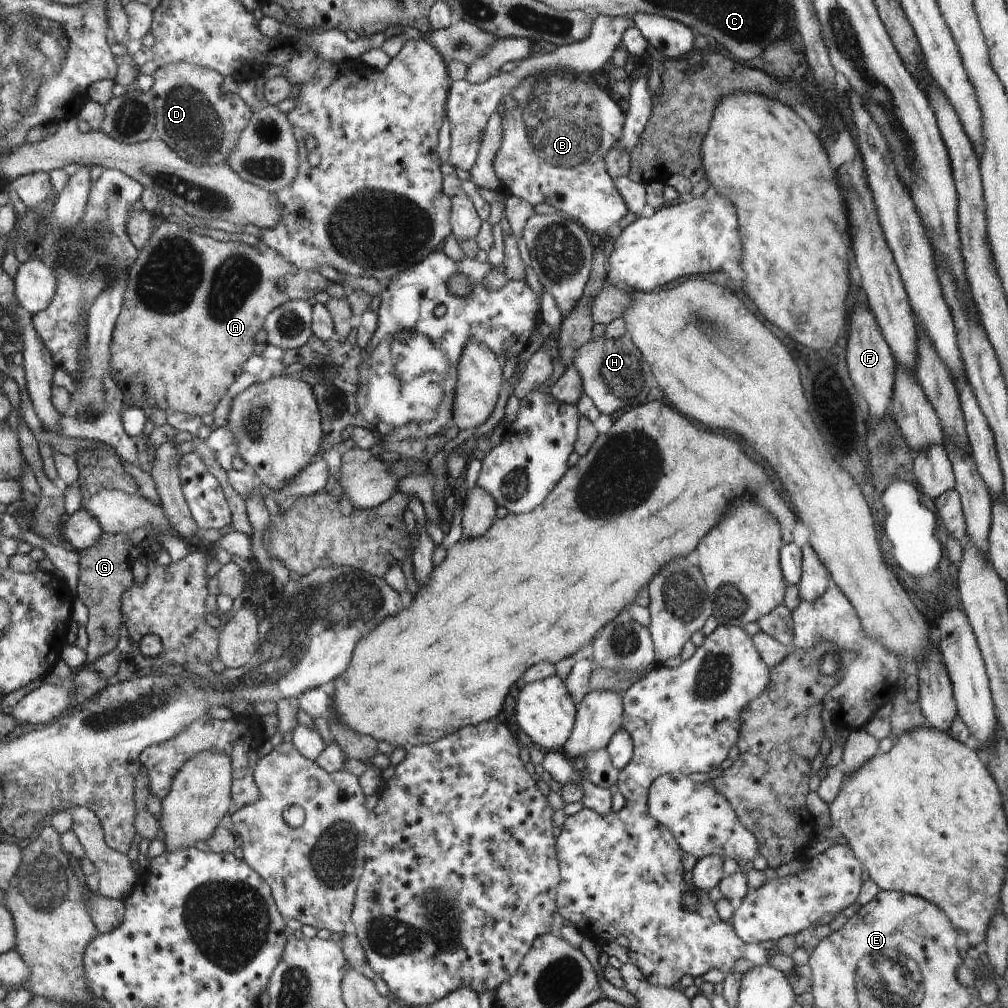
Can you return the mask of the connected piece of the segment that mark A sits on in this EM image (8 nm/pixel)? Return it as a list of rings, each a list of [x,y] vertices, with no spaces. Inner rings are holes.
[[[163,223],[156,228],[156,235],[152,234],[151,241],[144,248],[139,248],[139,257],[136,262],[127,270],[126,288],[124,288],[124,302],[122,302],[122,310],[116,320],[113,336],[110,344],[110,376],[114,383],[122,392],[125,407],[142,408],[148,416],[154,408],[156,410],[164,410],[168,415],[170,413],[181,412],[182,414],[198,415],[203,417],[211,414],[218,402],[222,400],[222,396],[228,392],[228,388],[238,380],[242,374],[242,364],[248,360],[248,356],[254,352],[254,344],[256,342],[256,334],[260,332],[264,320],[271,315],[272,310],[279,309],[280,305],[285,305],[295,299],[308,301],[314,298],[319,292],[326,291],[332,283],[340,284],[342,288],[349,287],[358,292],[366,292],[372,298],[381,295],[384,288],[378,283],[378,279],[366,276],[359,278],[356,275],[347,275],[346,272],[340,274],[337,280],[330,281],[316,270],[300,270],[294,263],[288,262],[279,251],[266,246],[259,239],[258,244],[250,245],[244,242],[230,240],[230,242],[218,242],[209,236],[200,236],[195,232],[191,232],[184,223]]]

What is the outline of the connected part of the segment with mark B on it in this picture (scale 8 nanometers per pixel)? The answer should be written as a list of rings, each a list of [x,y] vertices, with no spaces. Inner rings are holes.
[[[542,72],[520,82],[510,96],[516,100],[512,110],[505,110],[502,118],[503,138],[494,160],[494,172],[506,195],[528,202],[532,208],[547,203],[557,211],[568,214],[591,235],[604,239],[604,232],[624,218],[628,212],[623,196],[606,168],[606,157],[623,134],[625,114],[620,106],[596,83],[588,84],[570,72]]]

